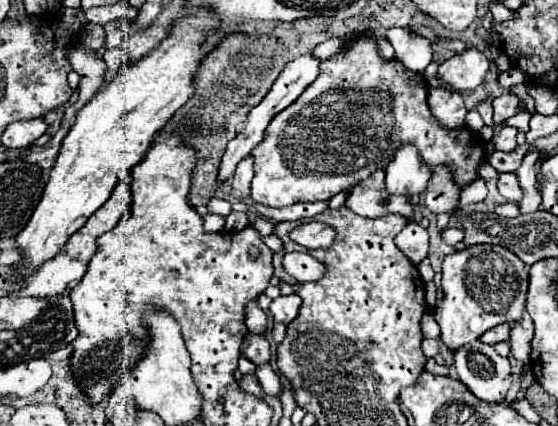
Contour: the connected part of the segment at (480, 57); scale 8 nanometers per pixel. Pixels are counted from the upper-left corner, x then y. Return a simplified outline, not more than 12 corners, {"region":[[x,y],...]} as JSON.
{"region":[[476,48],[448,58],[438,76],[452,90],[480,86],[490,60]]}

